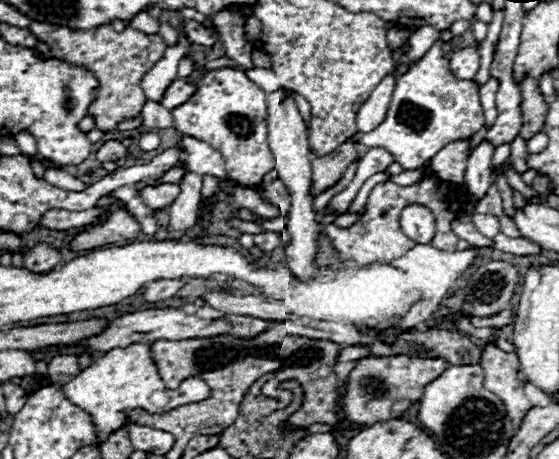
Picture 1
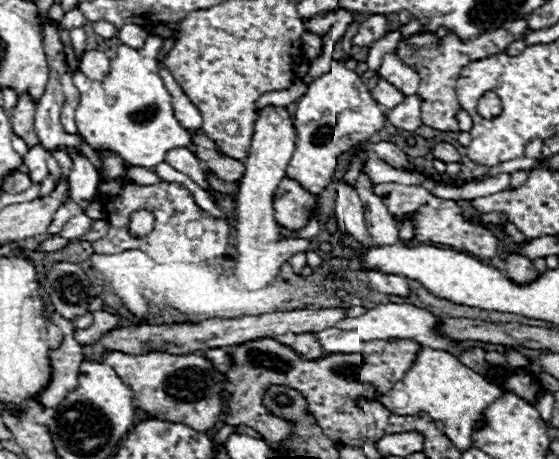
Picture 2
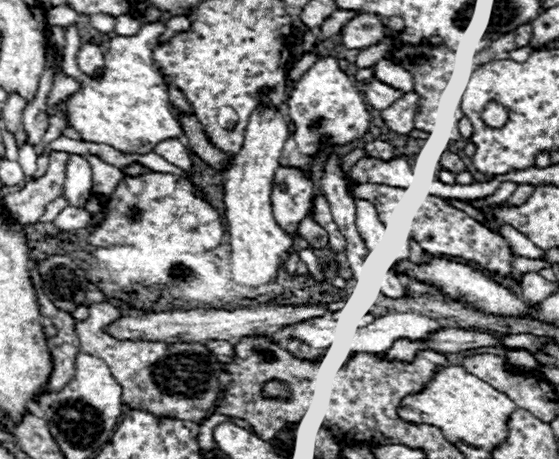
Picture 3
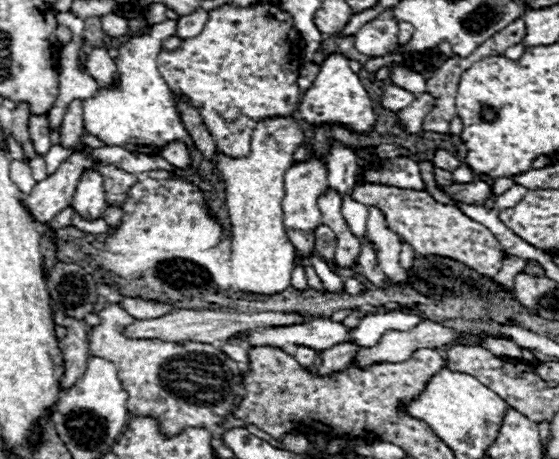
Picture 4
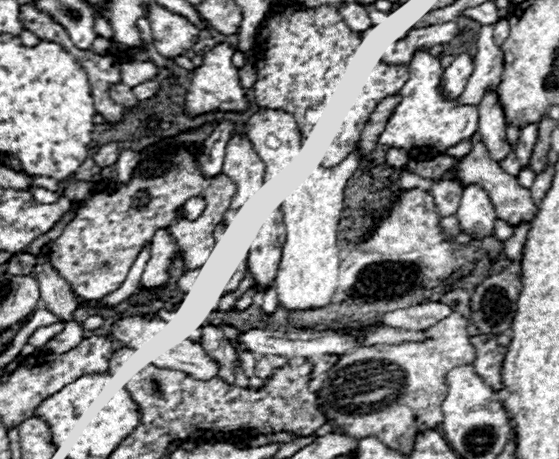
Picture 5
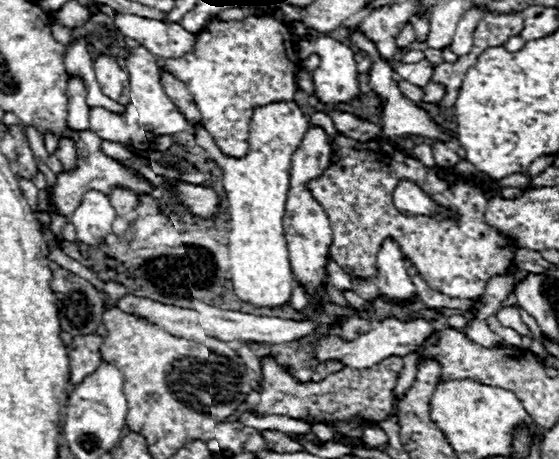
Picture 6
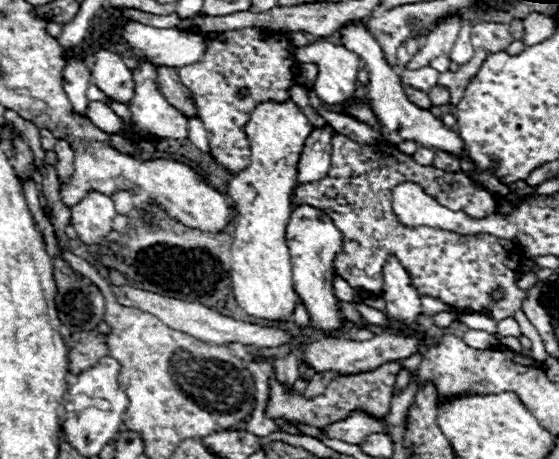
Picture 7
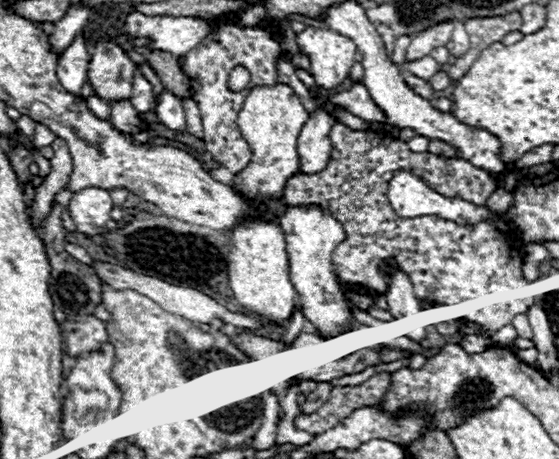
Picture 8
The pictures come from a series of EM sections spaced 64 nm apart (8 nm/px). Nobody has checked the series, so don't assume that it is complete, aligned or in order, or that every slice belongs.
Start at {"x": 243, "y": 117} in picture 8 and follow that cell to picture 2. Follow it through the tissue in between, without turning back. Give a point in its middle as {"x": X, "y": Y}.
{"x": 261, "y": 249}

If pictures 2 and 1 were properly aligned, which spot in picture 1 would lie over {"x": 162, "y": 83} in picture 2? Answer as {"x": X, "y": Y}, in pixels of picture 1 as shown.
{"x": 396, "y": 83}

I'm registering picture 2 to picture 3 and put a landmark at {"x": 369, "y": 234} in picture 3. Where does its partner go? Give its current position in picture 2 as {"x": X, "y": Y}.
{"x": 379, "y": 232}

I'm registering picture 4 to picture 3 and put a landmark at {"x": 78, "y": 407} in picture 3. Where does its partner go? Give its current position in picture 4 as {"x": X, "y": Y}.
{"x": 84, "y": 409}

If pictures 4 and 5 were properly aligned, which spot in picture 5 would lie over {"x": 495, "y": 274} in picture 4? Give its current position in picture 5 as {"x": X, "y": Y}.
{"x": 60, "y": 271}

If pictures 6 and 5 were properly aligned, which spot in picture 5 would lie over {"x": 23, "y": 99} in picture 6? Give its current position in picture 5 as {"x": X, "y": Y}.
{"x": 541, "y": 97}

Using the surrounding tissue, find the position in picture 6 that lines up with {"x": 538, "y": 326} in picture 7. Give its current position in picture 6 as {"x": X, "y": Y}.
{"x": 537, "y": 320}

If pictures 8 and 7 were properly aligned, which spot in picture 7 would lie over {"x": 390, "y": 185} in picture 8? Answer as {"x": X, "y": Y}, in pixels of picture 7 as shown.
{"x": 394, "y": 195}

